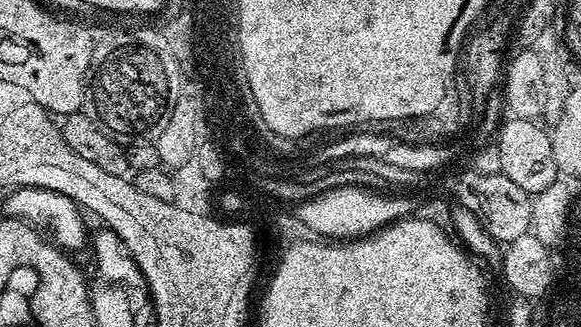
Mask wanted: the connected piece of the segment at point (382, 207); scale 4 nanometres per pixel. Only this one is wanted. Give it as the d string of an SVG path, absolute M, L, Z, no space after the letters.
M364 188L331 189L308 200L300 201L295 208L298 218L321 235L332 238L357 238L378 231L397 219L412 215L417 208L416 201L403 196L393 197L393 194L377 192L374 196Z

